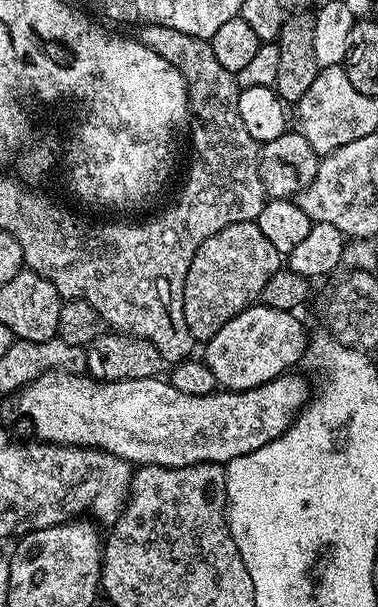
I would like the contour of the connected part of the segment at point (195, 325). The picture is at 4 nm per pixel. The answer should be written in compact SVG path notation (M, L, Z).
M255 221L230 223L198 247L184 280L184 314L193 342L205 343L226 323L260 301L262 287L282 267L282 254L262 235Z

